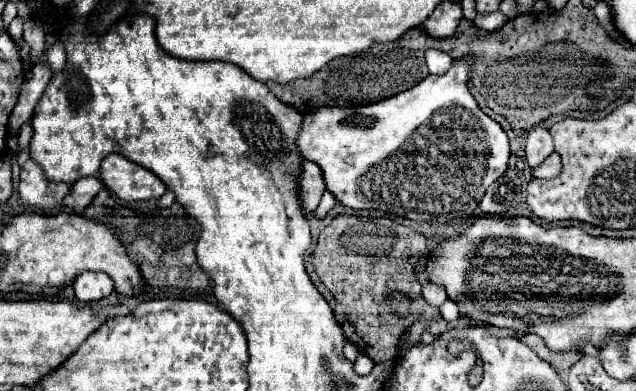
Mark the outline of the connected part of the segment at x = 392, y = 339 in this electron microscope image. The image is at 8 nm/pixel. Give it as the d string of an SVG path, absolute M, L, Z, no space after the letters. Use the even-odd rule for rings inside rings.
M335 216L319 234L313 266L319 280L335 296L337 306L333 314L341 324L345 338L373 358L375 364L397 358L399 332L407 330L415 320L441 318L439 310L421 298L421 284L417 282L417 268L427 254L427 238L413 228L399 226L391 218ZM389 292L409 296L411 308L405 318L397 318L393 308L385 308L383 298Z

